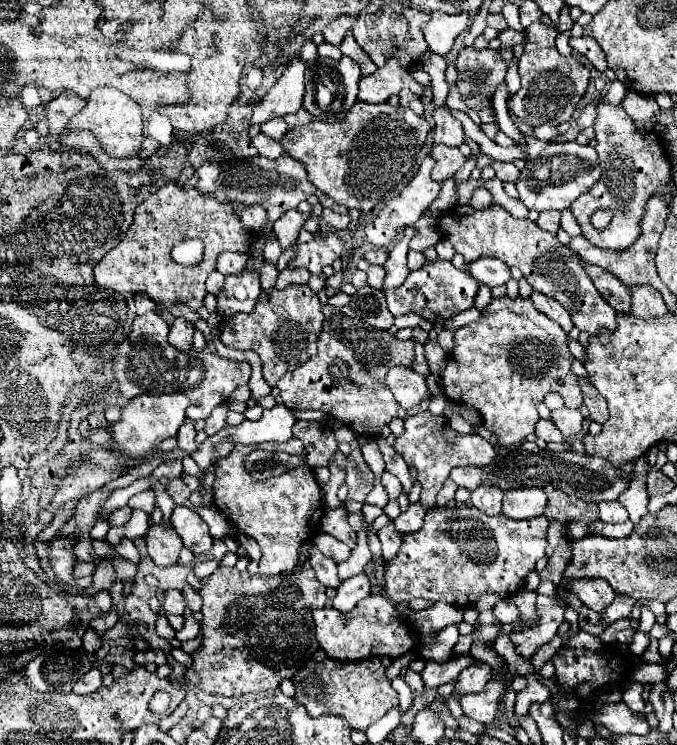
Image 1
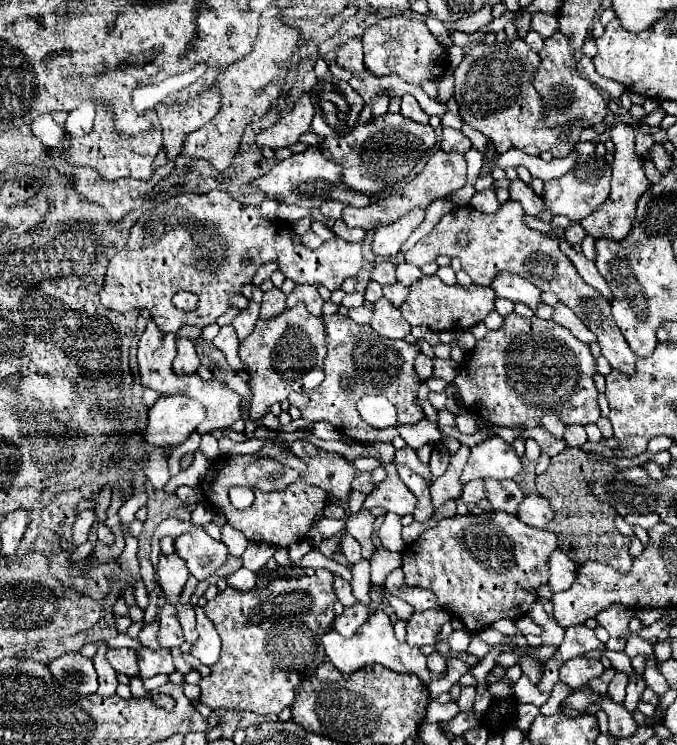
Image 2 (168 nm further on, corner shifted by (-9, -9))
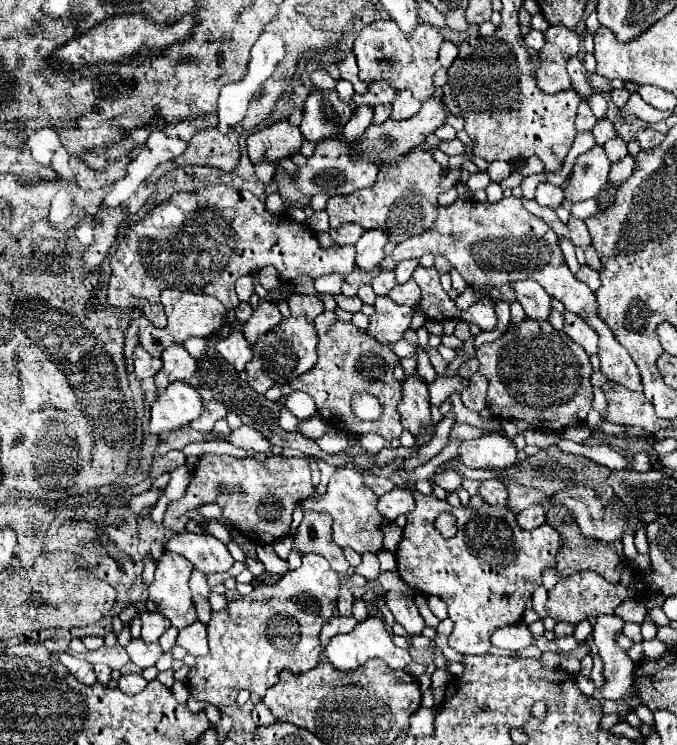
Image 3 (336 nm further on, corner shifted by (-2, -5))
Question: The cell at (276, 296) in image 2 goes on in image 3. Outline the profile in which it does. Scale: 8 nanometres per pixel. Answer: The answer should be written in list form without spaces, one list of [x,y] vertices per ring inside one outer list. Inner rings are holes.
[[[262,299],[260,305],[254,309],[254,315],[244,323],[244,337],[248,339],[250,345],[254,345],[254,341],[270,331],[272,327],[276,327],[278,323],[282,321],[282,315],[280,315],[280,309],[276,303],[272,301],[266,301]]]

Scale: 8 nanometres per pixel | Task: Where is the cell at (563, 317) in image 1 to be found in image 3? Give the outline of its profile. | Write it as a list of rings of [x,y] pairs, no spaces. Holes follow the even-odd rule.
[[[564,313],[564,331],[570,335],[572,341],[582,345],[588,355],[598,353],[598,335],[574,313]]]

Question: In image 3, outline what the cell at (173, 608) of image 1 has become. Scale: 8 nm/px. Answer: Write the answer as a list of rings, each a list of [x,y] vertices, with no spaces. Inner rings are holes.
[[[142,613],[142,639],[146,643],[156,643],[170,625],[172,623],[168,623],[160,613]]]

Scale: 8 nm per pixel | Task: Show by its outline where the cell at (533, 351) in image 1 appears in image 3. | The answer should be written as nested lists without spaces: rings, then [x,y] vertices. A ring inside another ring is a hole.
[[[524,319],[518,325],[510,325],[508,331],[494,343],[484,343],[476,357],[480,361],[478,373],[488,379],[486,407],[498,419],[524,419],[534,429],[550,429],[558,431],[570,425],[582,425],[586,421],[588,411],[592,409],[592,383],[590,373],[592,365],[588,353],[574,343],[564,331],[554,329],[548,321]]]

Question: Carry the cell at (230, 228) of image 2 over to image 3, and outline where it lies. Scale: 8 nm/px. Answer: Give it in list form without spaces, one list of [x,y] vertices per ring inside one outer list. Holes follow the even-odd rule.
[[[212,185],[196,193],[174,193],[168,201],[156,205],[144,219],[126,229],[124,239],[110,259],[112,277],[108,283],[108,303],[112,307],[140,309],[154,327],[164,327],[166,315],[160,303],[160,293],[168,287],[204,291],[220,299],[226,309],[236,309],[238,295],[234,291],[234,283],[242,275],[272,265],[278,269],[282,281],[292,281],[298,275],[318,279],[322,275],[336,273],[348,277],[354,269],[354,255],[354,245],[334,245],[330,249],[322,249],[316,241],[316,235],[306,223],[298,223],[290,215],[270,215],[264,201],[254,197],[250,191],[240,193],[226,185]]]

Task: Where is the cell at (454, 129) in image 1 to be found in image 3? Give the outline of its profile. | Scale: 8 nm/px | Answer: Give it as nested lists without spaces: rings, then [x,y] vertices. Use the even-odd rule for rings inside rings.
[[[450,139],[450,141],[440,141],[438,149],[444,151],[446,155],[462,155],[464,153],[464,143],[460,139]]]

